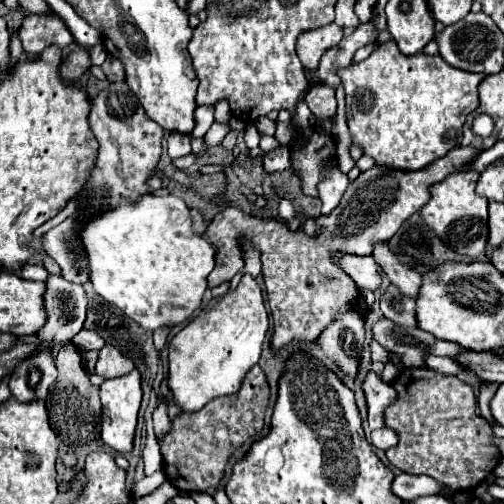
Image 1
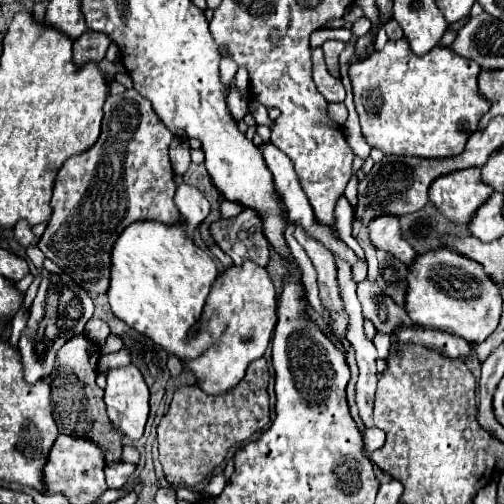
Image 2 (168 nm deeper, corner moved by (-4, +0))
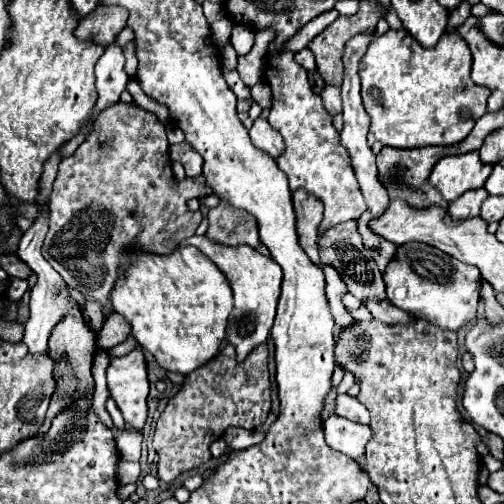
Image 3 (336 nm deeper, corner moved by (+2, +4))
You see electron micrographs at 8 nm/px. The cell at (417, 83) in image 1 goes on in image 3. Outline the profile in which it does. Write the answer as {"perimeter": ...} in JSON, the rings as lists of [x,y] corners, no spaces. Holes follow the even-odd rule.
{"perimeter":[[[390,29],[382,37],[374,37],[366,55],[360,61],[360,79],[362,79],[362,101],[366,113],[372,119],[370,133],[374,133],[376,141],[388,147],[414,149],[428,145],[456,145],[460,143],[474,127],[476,119],[486,113],[486,99],[490,91],[486,87],[478,87],[470,79],[470,49],[466,41],[454,31],[444,33],[436,47],[424,49],[418,41],[408,35],[404,29]]]}

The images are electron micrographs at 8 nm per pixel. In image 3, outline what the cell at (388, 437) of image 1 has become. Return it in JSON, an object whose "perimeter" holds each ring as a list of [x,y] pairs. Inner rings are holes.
{"perimeter":[[[332,415],[324,421],[324,433],[326,433],[326,443],[332,449],[356,461],[362,461],[366,453],[366,445],[372,437],[372,427]]]}

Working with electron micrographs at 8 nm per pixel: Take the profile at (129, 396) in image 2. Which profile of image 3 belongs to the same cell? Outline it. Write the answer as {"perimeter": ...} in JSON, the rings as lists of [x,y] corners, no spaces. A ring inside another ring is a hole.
{"perimeter":[[[134,349],[124,357],[116,357],[108,365],[108,391],[128,427],[142,429],[146,423],[148,377],[144,355]]]}

